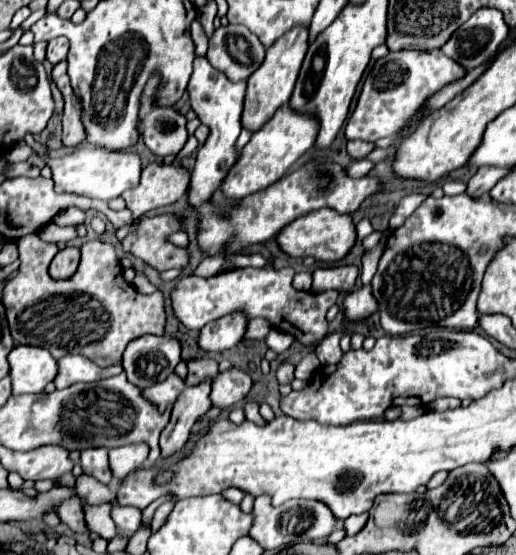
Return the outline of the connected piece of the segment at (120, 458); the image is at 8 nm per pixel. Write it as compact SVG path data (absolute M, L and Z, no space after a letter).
M129 444L117 450L109 450L109 464L111 464L113 478L121 480L125 478L125 474L129 474L129 470L143 466L147 454L149 454L147 444Z

